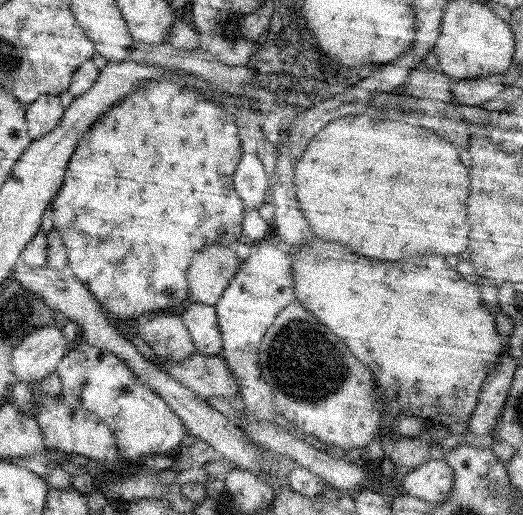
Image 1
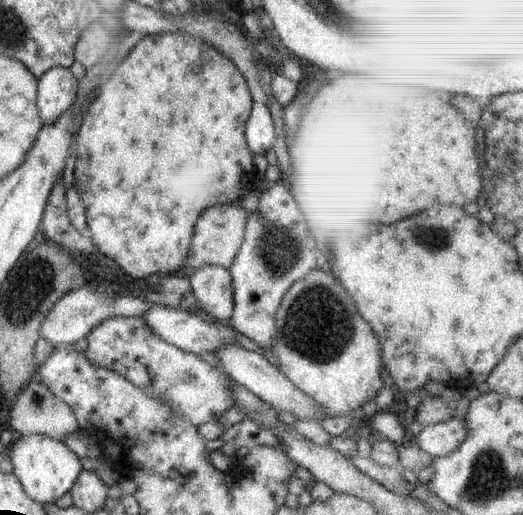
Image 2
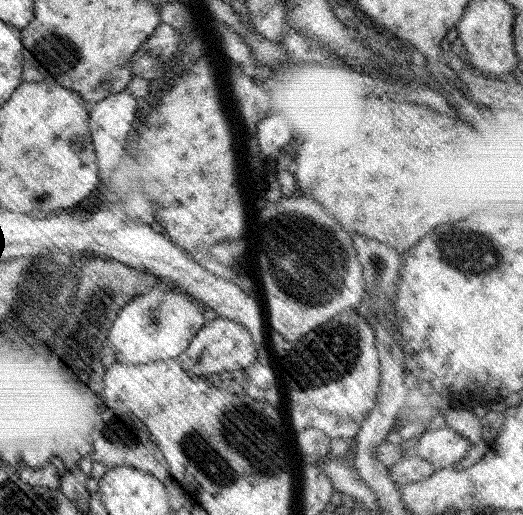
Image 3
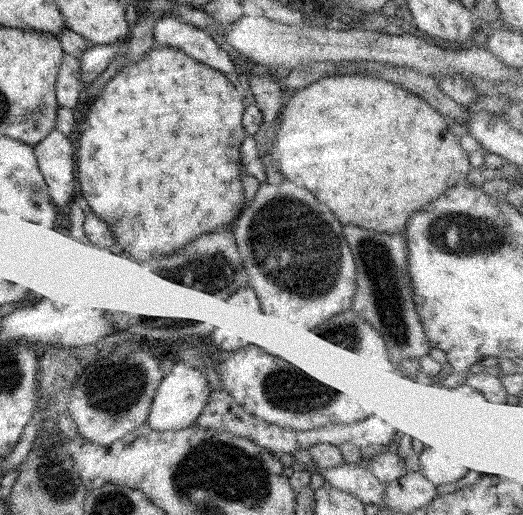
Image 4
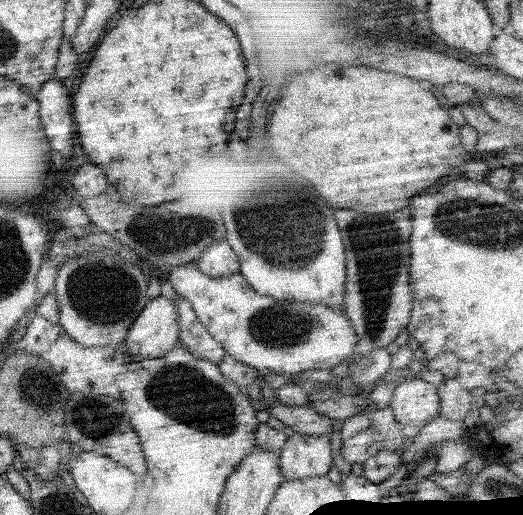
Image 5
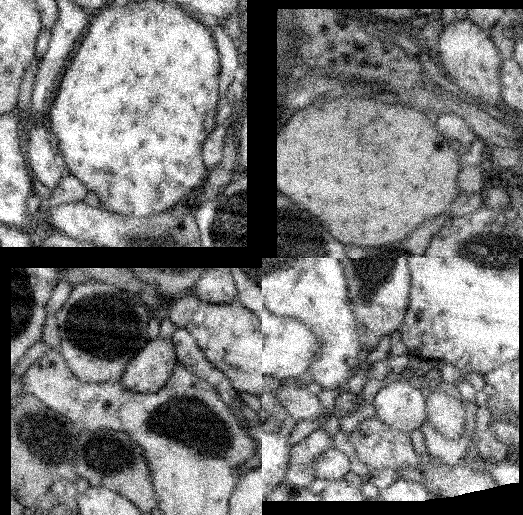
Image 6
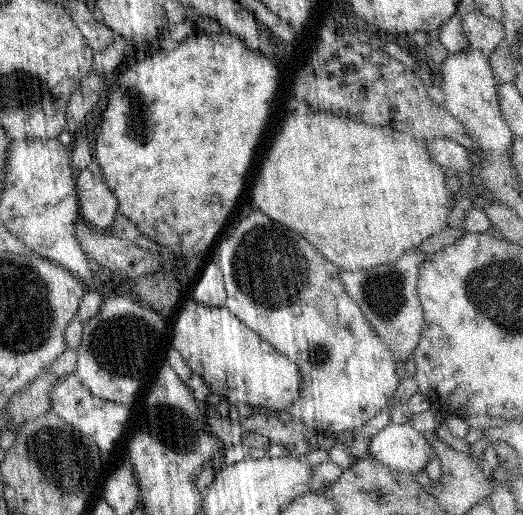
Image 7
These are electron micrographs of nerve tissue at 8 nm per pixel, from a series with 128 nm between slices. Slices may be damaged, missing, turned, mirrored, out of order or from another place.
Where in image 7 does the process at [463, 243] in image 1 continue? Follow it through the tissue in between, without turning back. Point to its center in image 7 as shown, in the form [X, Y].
[356, 192]

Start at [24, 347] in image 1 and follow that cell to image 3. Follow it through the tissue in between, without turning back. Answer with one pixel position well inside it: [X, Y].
[157, 327]

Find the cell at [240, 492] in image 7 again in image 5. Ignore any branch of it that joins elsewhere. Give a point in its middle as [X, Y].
[241, 512]

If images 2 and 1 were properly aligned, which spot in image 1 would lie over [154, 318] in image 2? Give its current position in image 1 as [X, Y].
[136, 354]

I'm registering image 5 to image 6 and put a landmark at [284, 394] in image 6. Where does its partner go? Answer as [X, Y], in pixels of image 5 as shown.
[297, 386]

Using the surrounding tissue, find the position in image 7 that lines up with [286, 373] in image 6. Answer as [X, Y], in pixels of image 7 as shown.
[284, 411]

